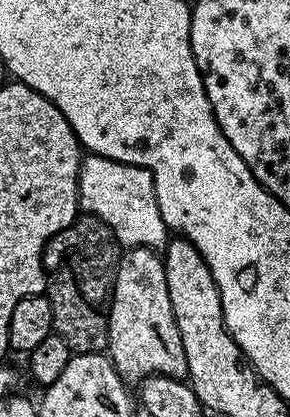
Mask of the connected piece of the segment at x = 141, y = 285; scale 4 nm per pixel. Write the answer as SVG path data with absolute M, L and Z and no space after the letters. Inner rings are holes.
M133 246L120 253L107 327L109 344L106 353L124 382L139 384L154 374L187 378L185 348L181 344L181 332L173 316L173 304L169 304L163 260L148 246Z

